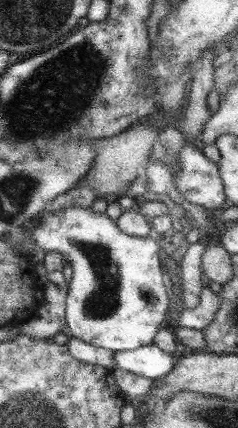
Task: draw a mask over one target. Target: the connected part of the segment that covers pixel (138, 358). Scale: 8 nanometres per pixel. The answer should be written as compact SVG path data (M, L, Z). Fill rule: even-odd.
M153 343L113 354L115 368L152 381L164 377L175 366L173 355Z

